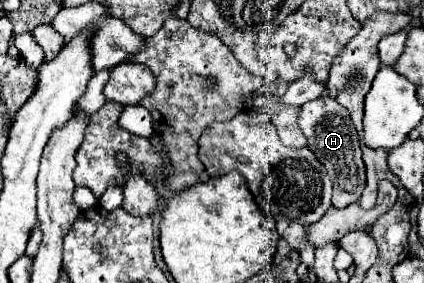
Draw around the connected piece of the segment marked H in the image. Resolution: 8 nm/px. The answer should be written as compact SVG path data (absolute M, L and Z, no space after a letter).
M321 96L319 100L311 100L301 106L299 126L309 140L307 146L313 150L313 154L319 158L319 162L327 168L327 174L331 174L333 206L345 208L353 202L359 202L359 198L365 190L365 164L361 158L357 130L349 118L347 108L343 108L331 96Z

